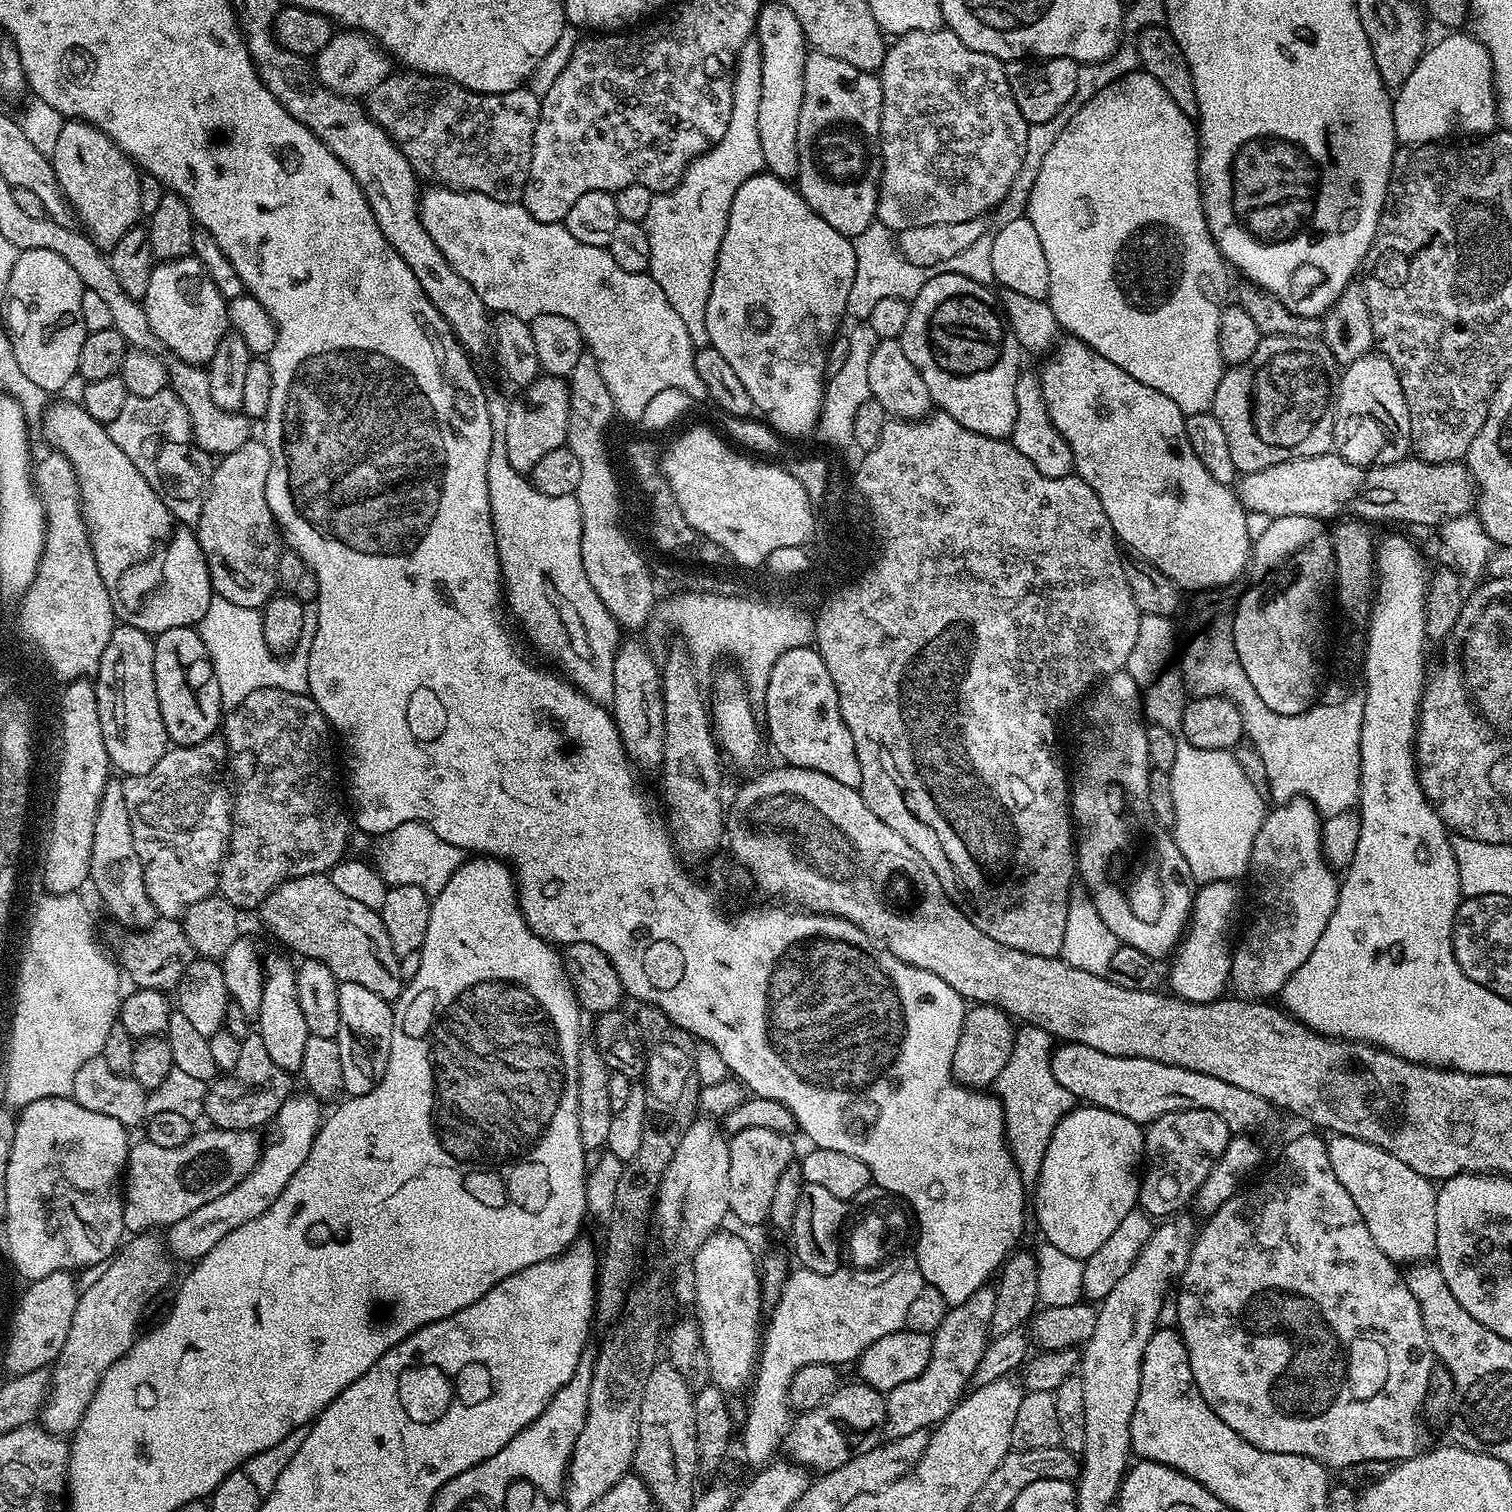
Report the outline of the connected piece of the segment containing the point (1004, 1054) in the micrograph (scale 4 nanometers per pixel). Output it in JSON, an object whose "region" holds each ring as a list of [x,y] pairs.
{"region":[[[989,1004],[969,1007],[964,1014],[962,1034],[958,1034],[958,1046],[954,1046],[952,1076],[966,1088],[987,1089],[998,1078],[998,1074],[1002,1074],[1002,1066],[1006,1066],[1010,1058],[1010,1050],[1014,1050],[1016,1030],[1013,1017],[1001,1008]]]}

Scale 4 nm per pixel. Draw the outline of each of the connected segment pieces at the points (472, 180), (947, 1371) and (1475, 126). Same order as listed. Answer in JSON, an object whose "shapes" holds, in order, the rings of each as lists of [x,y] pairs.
{"shapes":[[[[400,70],[387,76],[382,82],[378,82],[378,86],[374,86],[374,90],[368,92],[366,107],[368,117],[378,126],[382,126],[382,130],[386,130],[386,134],[398,145],[404,157],[410,162],[410,166],[416,172],[417,177],[424,179],[425,176],[426,179],[432,180],[428,182],[435,182],[437,185],[446,188],[454,188],[457,192],[481,192],[498,202],[514,204],[523,201],[524,198],[524,187],[528,181],[530,158],[534,146],[534,130],[538,126],[538,118],[540,117],[540,101],[541,97],[533,94],[531,87],[528,86],[521,86],[509,92],[490,94],[489,92],[475,92],[469,88],[463,88],[461,84],[456,84],[453,80],[447,80],[441,76],[426,76],[422,72]]],[[[985,1286],[974,1294],[964,1296],[961,1304],[953,1303],[947,1309],[936,1332],[931,1334],[930,1360],[926,1362],[922,1374],[886,1393],[886,1432],[887,1435],[889,1432],[889,1437],[914,1434],[914,1430],[923,1428],[931,1429],[941,1424],[950,1410],[954,1410],[971,1385],[974,1370],[978,1370],[978,1362],[982,1362],[982,1354],[988,1349],[995,1294],[995,1287]]],[[[1460,30],[1444,37],[1436,45],[1429,47],[1421,56],[1418,66],[1414,66],[1414,74],[1406,78],[1406,82],[1395,93],[1392,101],[1394,114],[1394,130],[1397,141],[1404,146],[1430,144],[1452,138],[1455,132],[1473,132],[1479,138],[1487,133],[1497,131],[1498,113],[1496,110],[1496,84],[1492,80],[1492,55],[1486,50],[1475,35],[1463,36]]]]}

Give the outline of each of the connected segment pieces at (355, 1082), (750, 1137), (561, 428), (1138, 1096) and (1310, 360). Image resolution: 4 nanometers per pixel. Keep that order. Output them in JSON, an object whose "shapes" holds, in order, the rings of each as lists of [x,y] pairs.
{"shapes":[[[[354,982],[341,984],[338,990],[338,1018],[340,1019],[340,1053],[342,1054],[342,1082],[344,1092],[348,1096],[370,1094],[382,1082],[382,1074],[386,1074],[386,1062],[390,1058],[390,1038],[392,1037],[393,1005],[387,1000],[378,998],[378,994],[363,986],[354,986]]],[[[742,1130],[731,1133],[730,1150],[730,1190],[728,1191],[728,1211],[744,1224],[760,1224],[768,1220],[770,1202],[774,1202],[774,1190],[778,1178],[794,1163],[792,1144],[789,1137],[774,1130]]],[[[541,374],[536,377],[533,384],[527,385],[523,392],[524,400],[528,404],[509,403],[504,441],[506,442],[506,456],[510,458],[510,466],[514,466],[514,470],[521,474],[530,474],[538,466],[538,462],[546,458],[546,454],[567,445],[568,427],[570,426],[570,390],[565,377]]],[[[1061,1043],[1052,1054],[1052,1073],[1054,1082],[1062,1086],[1062,1090],[1070,1090],[1077,1101],[1094,1108],[1105,1108],[1114,1114],[1122,1114],[1122,1118],[1130,1118],[1130,1122],[1147,1126],[1152,1121],[1162,1118],[1162,1114],[1174,1114],[1178,1110],[1214,1110],[1222,1122],[1226,1122],[1229,1133],[1256,1134],[1272,1120],[1273,1105],[1258,1094],[1250,1094],[1250,1090],[1241,1090],[1231,1082],[1222,1082],[1222,1078],[1214,1078],[1211,1074],[1198,1074],[1198,1070],[1186,1070],[1182,1066],[1170,1066],[1166,1062],[1154,1062],[1150,1058],[1134,1058],[1133,1056],[1115,1056],[1102,1054],[1102,1050],[1094,1050],[1094,1046]]],[[[1264,336],[1260,341],[1258,350],[1246,358],[1246,362],[1231,365],[1220,377],[1218,390],[1214,390],[1214,402],[1210,409],[1212,416],[1218,418],[1222,430],[1226,430],[1226,442],[1230,446],[1230,458],[1234,458],[1237,473],[1243,474],[1254,470],[1266,470],[1266,466],[1274,466],[1278,462],[1286,462],[1294,458],[1306,458],[1333,451],[1336,438],[1336,390],[1340,387],[1342,365],[1330,354],[1324,345],[1323,339],[1317,337],[1292,337],[1292,336]]]]}

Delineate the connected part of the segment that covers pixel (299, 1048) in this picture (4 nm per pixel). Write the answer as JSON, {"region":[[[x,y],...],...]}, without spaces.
{"region":[[[264,956],[262,971],[265,975],[262,988],[262,1010],[258,1017],[258,1035],[262,1038],[270,1059],[289,1074],[299,1073],[302,1066],[302,1053],[306,1051],[309,1038],[306,1018],[302,1006],[298,1006],[298,986],[294,964],[284,956]]]}

